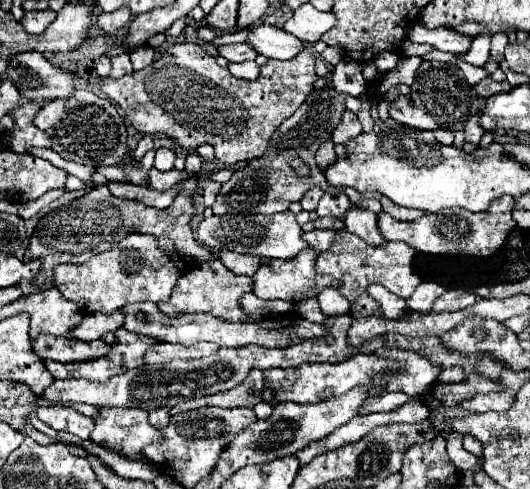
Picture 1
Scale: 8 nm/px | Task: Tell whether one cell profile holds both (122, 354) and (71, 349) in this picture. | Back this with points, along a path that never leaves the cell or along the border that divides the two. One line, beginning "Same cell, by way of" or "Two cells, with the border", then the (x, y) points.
Two cells, with the border (45, 361), (53, 360), (59, 363), (71, 364), (103, 358), (109, 354), (109, 351), (113, 350), (113, 345)

